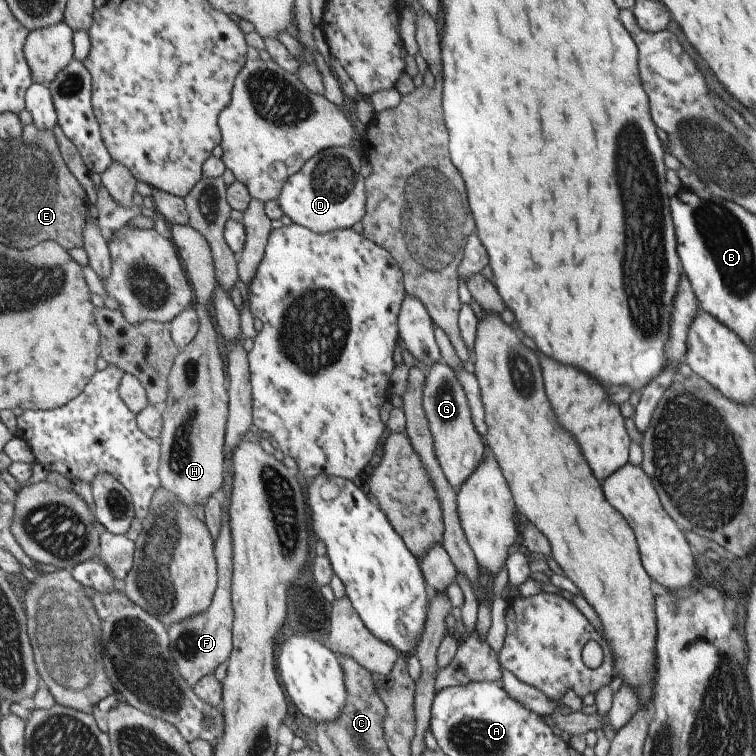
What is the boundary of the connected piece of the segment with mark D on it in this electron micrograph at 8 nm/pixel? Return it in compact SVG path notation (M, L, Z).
M355 145L327 148L314 154L291 176L284 180L277 204L283 214L311 232L325 234L350 228L365 214L364 178L359 175L359 164L365 149Z

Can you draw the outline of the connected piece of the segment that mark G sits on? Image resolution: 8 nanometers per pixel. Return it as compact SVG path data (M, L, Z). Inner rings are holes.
M435 362L425 372L422 388L422 407L425 413L429 432L433 440L433 454L445 476L445 480L453 489L469 478L485 457L486 449L482 437L473 427L470 410L467 406L467 396L452 370L444 362Z

